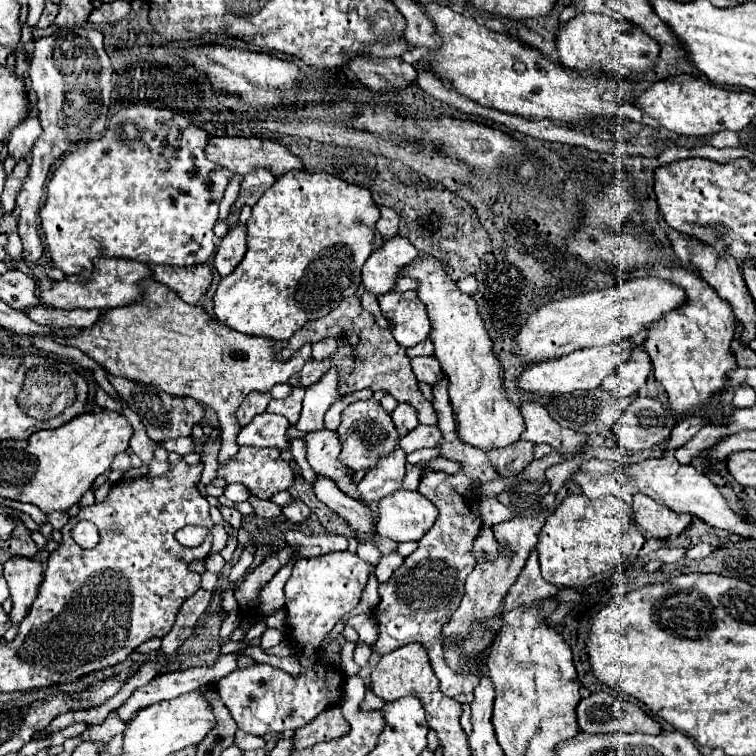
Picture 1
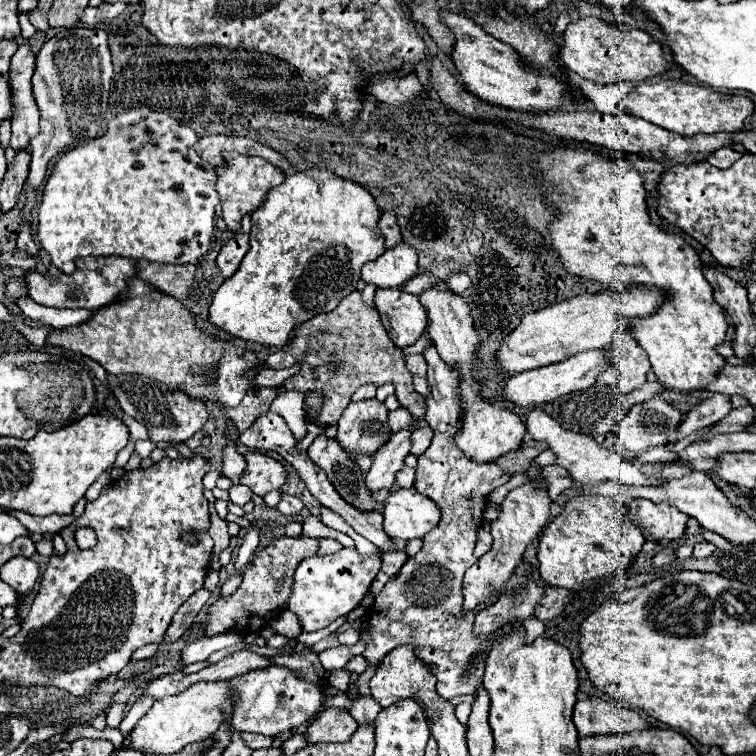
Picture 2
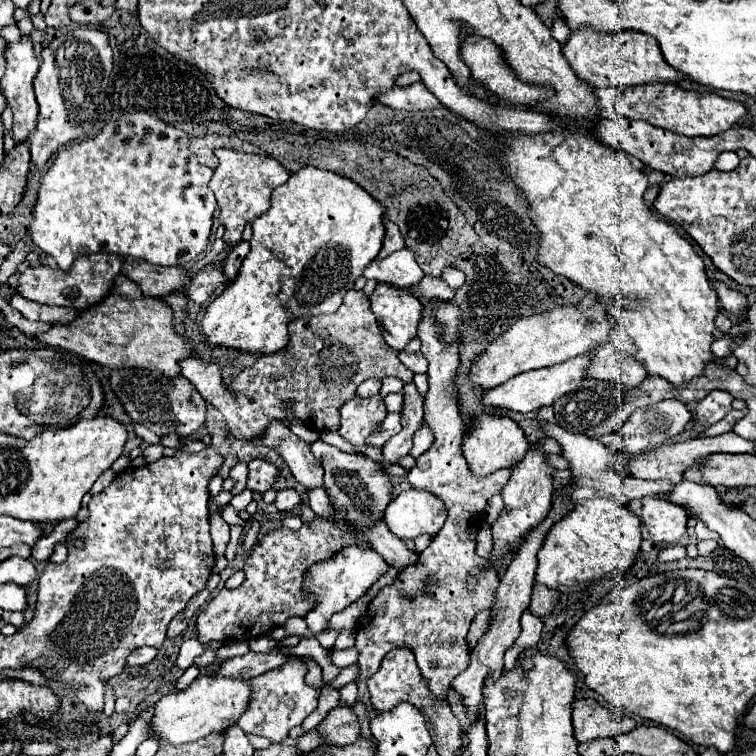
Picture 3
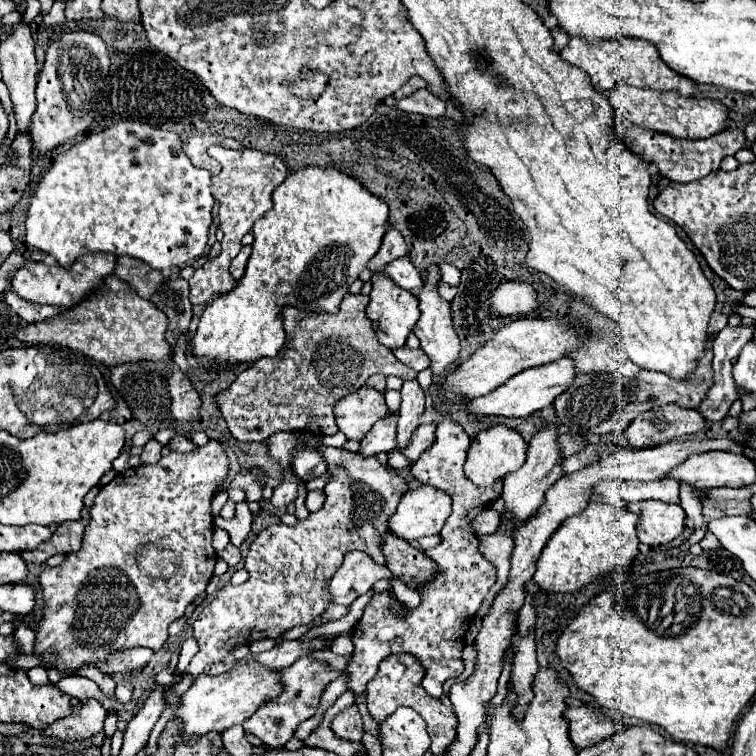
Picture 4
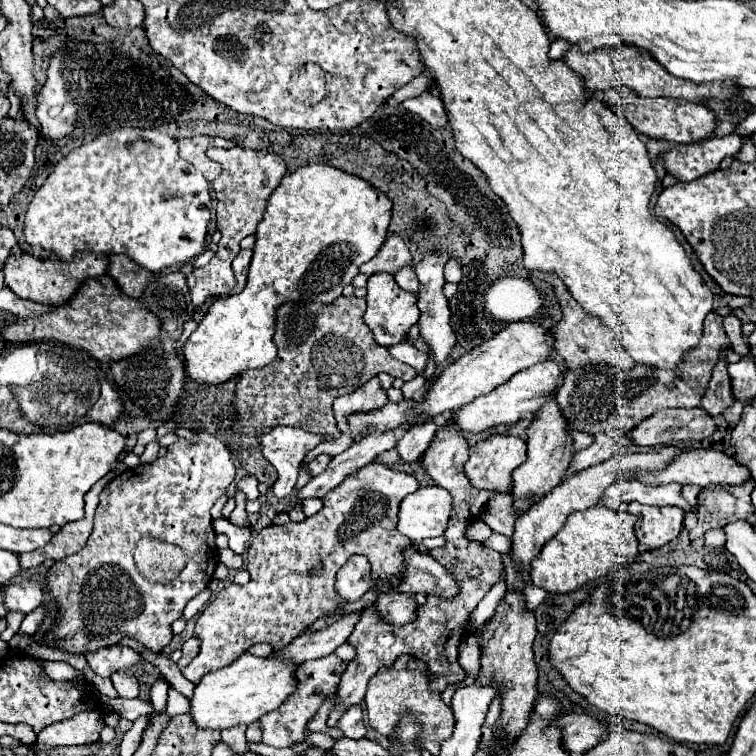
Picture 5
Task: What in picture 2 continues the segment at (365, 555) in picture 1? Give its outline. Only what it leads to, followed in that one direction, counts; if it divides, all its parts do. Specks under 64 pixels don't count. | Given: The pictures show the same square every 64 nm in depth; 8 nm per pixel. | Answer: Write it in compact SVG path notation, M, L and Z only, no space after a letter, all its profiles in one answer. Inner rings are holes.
M354 532L354 536L350 536L354 542L356 542L356 550L360 552L360 554L376 554L376 552L380 552L372 542L368 542L364 536L360 536L360 534L356 534Z

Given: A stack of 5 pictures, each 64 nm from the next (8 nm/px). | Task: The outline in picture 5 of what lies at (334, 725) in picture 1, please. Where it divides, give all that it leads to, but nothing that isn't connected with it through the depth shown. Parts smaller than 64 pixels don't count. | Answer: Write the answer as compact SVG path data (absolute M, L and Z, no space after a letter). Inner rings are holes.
M359 704L350 707L342 718L338 720L336 724L346 738L354 738L354 740L360 740L366 736L366 728L364 728L364 722L362 719L362 709Z

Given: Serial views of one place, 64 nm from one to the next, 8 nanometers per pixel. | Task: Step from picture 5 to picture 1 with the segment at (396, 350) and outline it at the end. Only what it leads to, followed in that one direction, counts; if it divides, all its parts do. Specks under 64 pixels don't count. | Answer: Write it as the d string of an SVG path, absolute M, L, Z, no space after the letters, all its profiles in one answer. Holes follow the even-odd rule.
M434 356L426 358L412 358L412 370L420 382L426 382L428 386L438 384L438 380L444 376L438 360Z

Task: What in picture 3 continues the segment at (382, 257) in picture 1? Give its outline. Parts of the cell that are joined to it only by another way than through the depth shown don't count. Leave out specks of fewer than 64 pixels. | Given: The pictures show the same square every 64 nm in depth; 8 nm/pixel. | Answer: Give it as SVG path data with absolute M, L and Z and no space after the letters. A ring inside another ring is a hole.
M402 248L398 252L392 252L384 260L376 260L364 268L364 278L372 278L380 284L390 284L396 288L410 288L420 278L424 272L416 264L414 252L410 248Z

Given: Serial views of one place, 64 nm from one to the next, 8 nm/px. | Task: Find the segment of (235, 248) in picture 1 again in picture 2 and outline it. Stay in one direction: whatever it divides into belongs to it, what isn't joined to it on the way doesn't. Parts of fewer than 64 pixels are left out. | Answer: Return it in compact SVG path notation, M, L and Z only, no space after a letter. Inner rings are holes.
M240 232L240 234L234 234L230 240L226 240L216 256L216 264L220 268L220 274L224 278L232 276L246 252L248 252L248 234Z

